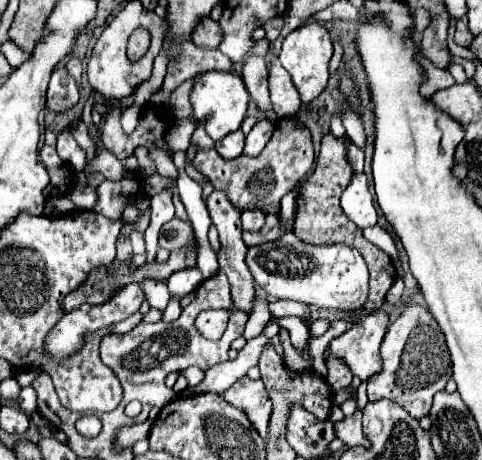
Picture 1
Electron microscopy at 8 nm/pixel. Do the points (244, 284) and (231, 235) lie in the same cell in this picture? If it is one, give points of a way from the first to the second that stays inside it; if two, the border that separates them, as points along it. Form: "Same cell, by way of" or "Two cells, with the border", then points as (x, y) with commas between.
Same cell, by way of (244, 273)

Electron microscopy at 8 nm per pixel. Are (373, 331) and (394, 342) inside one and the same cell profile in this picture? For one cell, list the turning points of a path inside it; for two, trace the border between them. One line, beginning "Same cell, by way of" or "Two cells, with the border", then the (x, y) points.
Two cells, with the border (366, 382), (370, 380), (372, 376), (379, 374), (379, 371), (381, 371), (382, 369), (380, 348), (390, 323)

